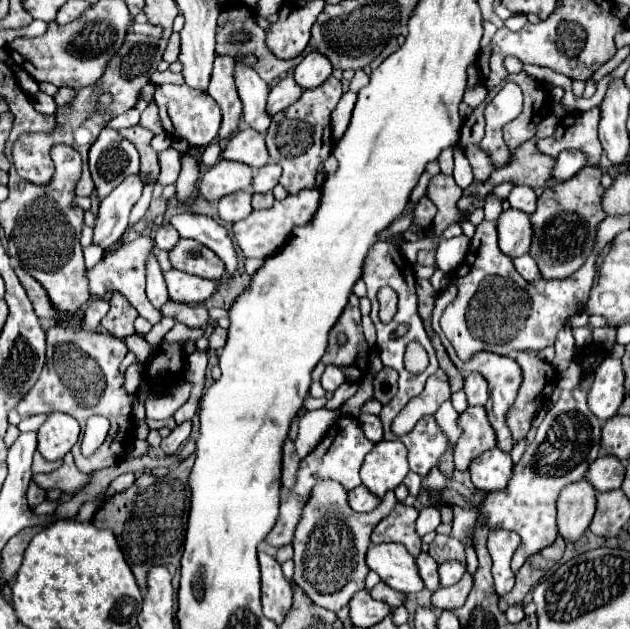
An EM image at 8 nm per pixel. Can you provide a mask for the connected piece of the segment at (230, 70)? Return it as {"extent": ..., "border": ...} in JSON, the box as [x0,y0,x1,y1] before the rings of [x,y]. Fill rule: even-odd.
{"extent":[208,56,242,140],"border":[[[216,56],[208,94],[218,102],[222,110],[222,126],[218,138],[228,140],[238,130],[242,116],[242,102],[234,84],[234,60],[230,56]]]}

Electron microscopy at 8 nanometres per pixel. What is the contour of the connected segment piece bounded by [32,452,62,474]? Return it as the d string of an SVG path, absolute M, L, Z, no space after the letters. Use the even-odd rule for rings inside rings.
M34 452L34 462L32 462L32 472L34 472L34 474L40 474L40 472L52 472L54 468L60 468L60 466L62 466L62 460L46 462L38 452Z

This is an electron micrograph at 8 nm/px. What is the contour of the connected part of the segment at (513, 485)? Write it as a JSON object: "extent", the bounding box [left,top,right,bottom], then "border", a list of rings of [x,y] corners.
{"extent":[468,382,600,573],"border":[[[586,382],[582,388],[574,388],[572,392],[562,392],[560,400],[546,414],[544,422],[536,430],[536,438],[526,446],[524,456],[514,466],[514,474],[502,492],[490,492],[482,502],[476,504],[478,518],[474,526],[468,530],[470,544],[474,546],[474,534],[480,528],[502,528],[516,532],[520,536],[520,546],[511,560],[514,573],[526,562],[528,556],[540,552],[550,546],[556,536],[556,500],[564,486],[578,482],[584,478],[592,460],[600,456],[600,420],[590,412],[586,404],[586,396],[590,392],[590,384]]]}

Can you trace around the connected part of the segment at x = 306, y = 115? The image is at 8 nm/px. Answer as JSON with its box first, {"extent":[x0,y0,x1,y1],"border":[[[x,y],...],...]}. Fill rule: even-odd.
{"extent":[266,76,342,194],"border":[[[330,76],[324,84],[312,90],[304,90],[298,102],[294,106],[278,112],[272,116],[272,124],[266,132],[266,146],[270,152],[270,162],[278,162],[282,166],[282,176],[280,184],[290,192],[296,194],[304,188],[322,188],[326,180],[324,172],[324,150],[330,146],[330,114],[336,108],[336,104],[342,98],[342,86],[340,80]],[[278,154],[280,156],[274,156]]]}

